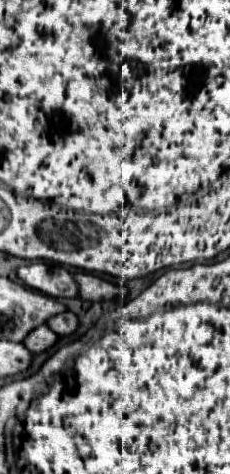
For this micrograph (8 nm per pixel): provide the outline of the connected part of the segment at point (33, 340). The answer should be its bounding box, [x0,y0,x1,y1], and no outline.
[24,326,56,352]

